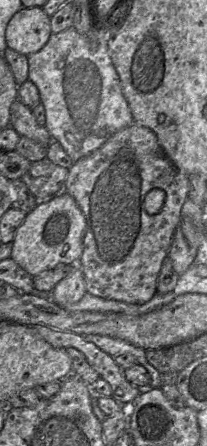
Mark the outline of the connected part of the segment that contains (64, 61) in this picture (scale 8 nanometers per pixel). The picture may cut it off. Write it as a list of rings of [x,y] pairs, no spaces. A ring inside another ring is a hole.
[[[92,21],[90,23],[91,30],[88,33],[82,34],[79,33],[73,26],[68,29],[61,31],[59,33],[52,33],[48,42],[44,47],[36,53],[28,55],[28,80],[33,82],[40,94],[41,104],[44,106],[46,113],[46,123],[45,128],[49,131],[53,141],[58,141],[65,152],[70,156],[73,163],[84,158],[98,148],[100,148],[109,138],[120,130],[131,126],[134,123],[134,119],[129,107],[129,104],[122,92],[122,87],[118,73],[112,63],[112,60],[108,53],[108,31],[111,31],[111,24],[101,22],[101,21]]]

